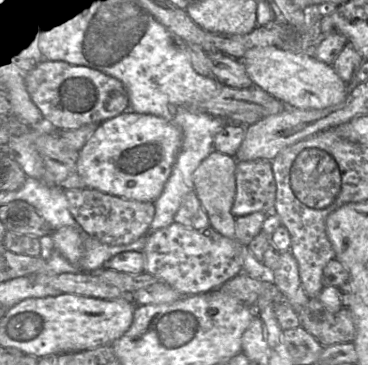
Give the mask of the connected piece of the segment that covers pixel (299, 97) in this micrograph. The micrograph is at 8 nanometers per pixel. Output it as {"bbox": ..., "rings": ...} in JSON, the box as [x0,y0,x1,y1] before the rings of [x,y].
{"bbox":[239,46,349,109],"rings":[[[276,46],[254,47],[239,60],[253,85],[283,102],[286,107],[298,109],[324,109],[341,105],[349,86],[339,77],[332,65],[314,57],[312,52],[294,53]]]}

